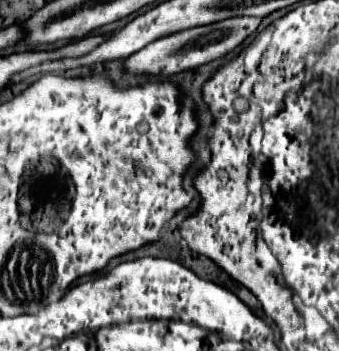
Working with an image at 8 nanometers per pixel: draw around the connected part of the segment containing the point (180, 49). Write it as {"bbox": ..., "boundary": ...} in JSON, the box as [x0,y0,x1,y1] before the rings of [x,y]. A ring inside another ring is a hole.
{"bbox":[127,16,263,74],"boundary":[[[237,16],[237,18],[229,18],[229,20],[221,20],[209,26],[197,26],[197,28],[189,28],[185,32],[175,32],[173,36],[163,36],[161,40],[155,40],[151,44],[147,44],[143,50],[131,54],[127,58],[127,68],[133,74],[177,74],[189,68],[197,68],[203,66],[207,62],[213,62],[217,58],[223,58],[225,54],[229,54],[231,50],[235,50],[239,44],[243,44],[243,40],[247,36],[251,36],[263,18],[255,18],[255,16]]]}

